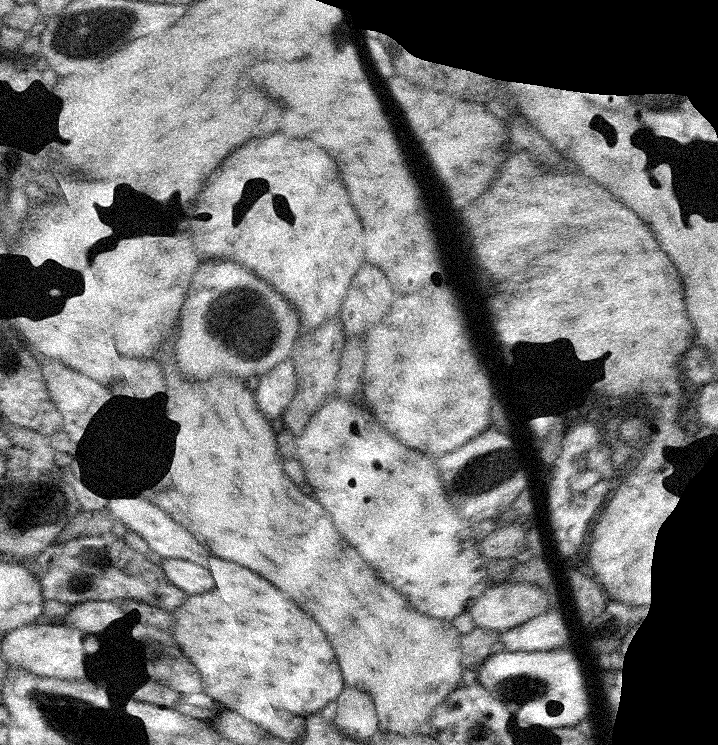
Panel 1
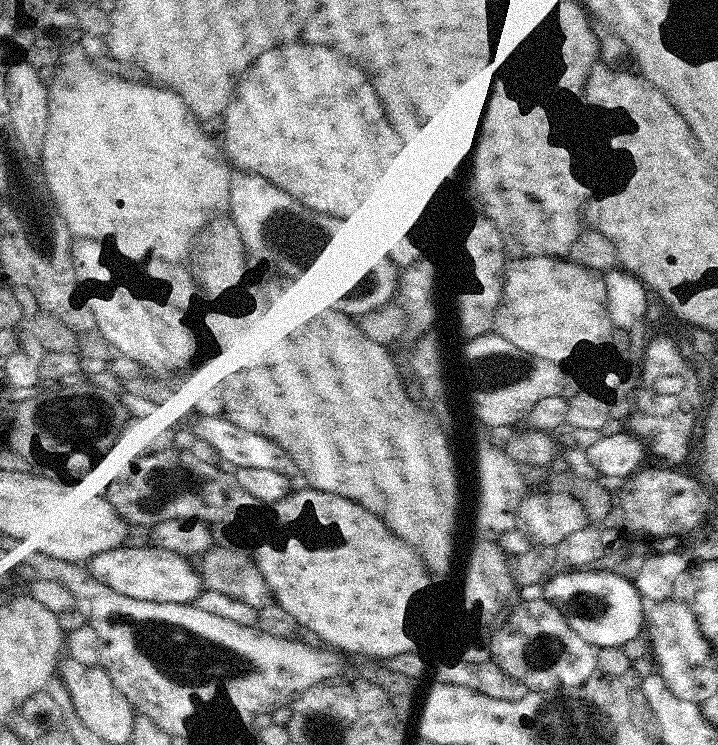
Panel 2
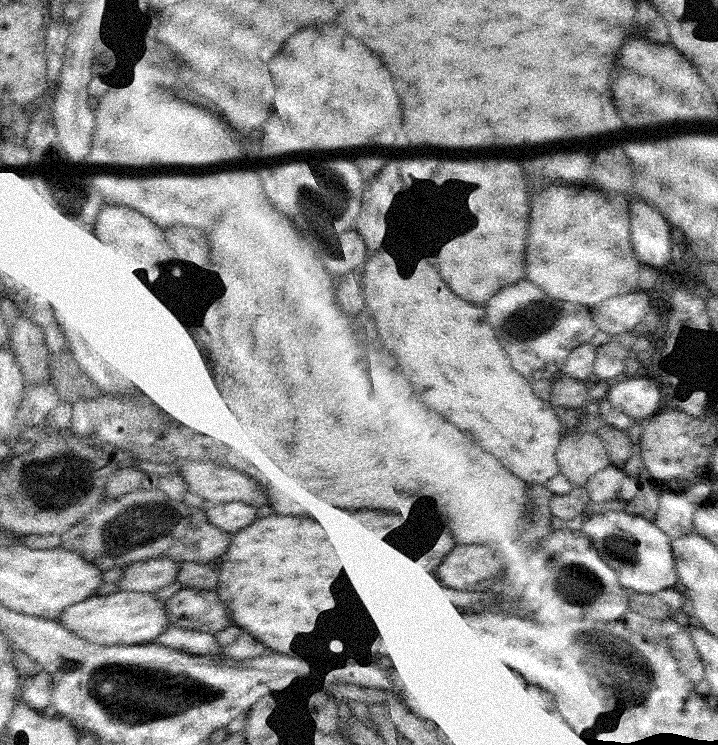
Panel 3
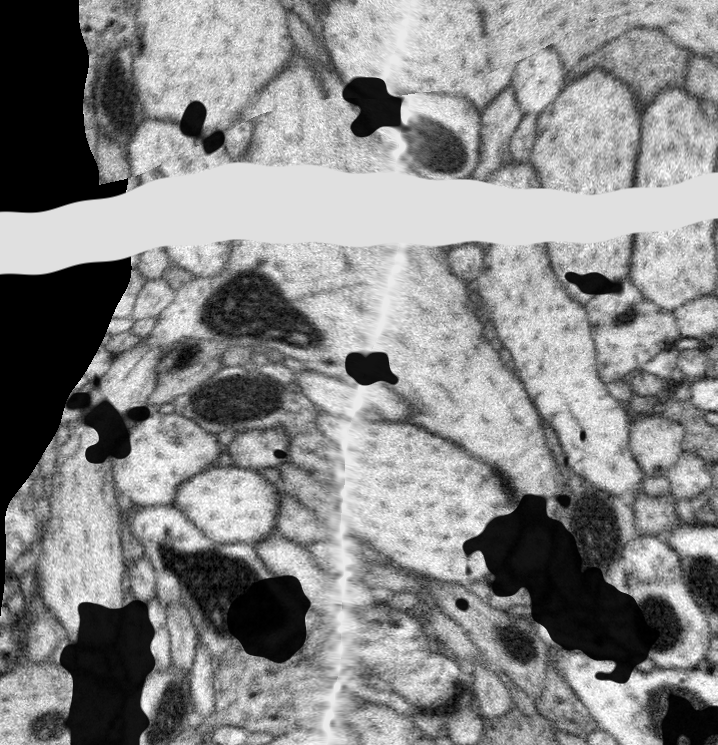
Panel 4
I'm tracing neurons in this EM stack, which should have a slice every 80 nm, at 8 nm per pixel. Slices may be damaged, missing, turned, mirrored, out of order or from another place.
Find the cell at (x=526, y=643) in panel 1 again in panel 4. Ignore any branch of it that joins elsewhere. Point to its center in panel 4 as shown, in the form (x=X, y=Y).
(x=691, y=474)

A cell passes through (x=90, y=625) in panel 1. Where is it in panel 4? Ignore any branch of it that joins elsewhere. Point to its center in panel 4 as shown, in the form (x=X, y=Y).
(x=257, y=449)

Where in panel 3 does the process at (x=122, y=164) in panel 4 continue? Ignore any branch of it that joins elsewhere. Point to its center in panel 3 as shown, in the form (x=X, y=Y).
(x=31, y=351)

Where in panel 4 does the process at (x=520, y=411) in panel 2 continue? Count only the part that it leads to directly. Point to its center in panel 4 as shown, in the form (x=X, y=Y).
(x=627, y=333)

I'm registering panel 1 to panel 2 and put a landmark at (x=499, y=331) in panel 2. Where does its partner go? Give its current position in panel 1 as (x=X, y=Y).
(x=496, y=421)

